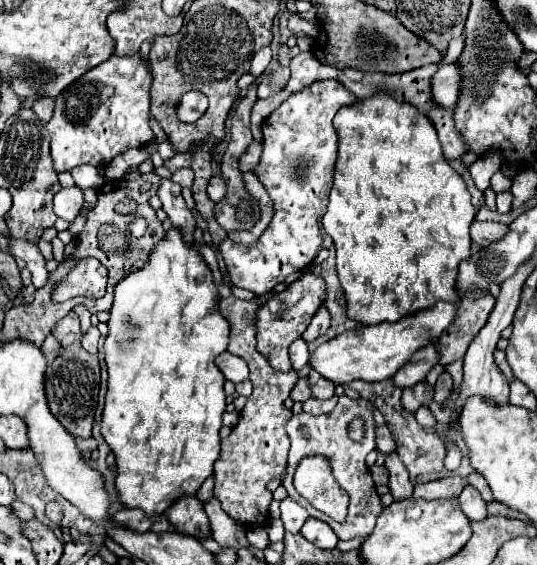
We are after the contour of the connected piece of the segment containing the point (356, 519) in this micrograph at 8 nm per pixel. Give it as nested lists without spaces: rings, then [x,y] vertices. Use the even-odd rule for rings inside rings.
[[[340,396],[336,408],[330,412],[330,414],[320,414],[320,416],[314,416],[314,414],[306,414],[306,412],[300,412],[300,414],[292,414],[292,418],[286,422],[286,432],[290,436],[290,452],[288,452],[288,468],[286,468],[286,474],[284,474],[284,488],[288,492],[290,498],[294,500],[300,500],[302,502],[302,496],[294,490],[292,486],[292,476],[294,476],[294,470],[298,466],[298,460],[306,454],[324,454],[324,456],[330,456],[332,460],[332,468],[334,468],[334,476],[338,480],[338,484],[348,492],[350,496],[350,508],[348,508],[348,518],[344,522],[334,522],[330,520],[330,516],[318,512],[314,506],[306,504],[306,510],[312,518],[318,518],[318,520],[324,520],[326,524],[330,524],[330,528],[336,532],[338,540],[352,540],[352,538],[366,538],[370,536],[370,532],[374,530],[374,524],[376,524],[376,518],[382,514],[384,506],[382,506],[382,500],[376,492],[376,486],[374,486],[374,480],[370,476],[370,470],[366,466],[366,456],[376,450],[376,422],[374,422],[374,404],[366,398],[360,398],[360,400],[352,400],[348,396]],[[354,416],[360,416],[364,418],[366,422],[366,438],[362,442],[354,442],[348,438],[348,424]],[[300,426],[308,426],[310,434],[308,438],[304,438],[300,434]]]

